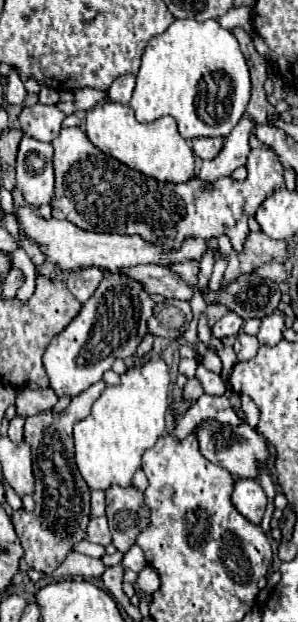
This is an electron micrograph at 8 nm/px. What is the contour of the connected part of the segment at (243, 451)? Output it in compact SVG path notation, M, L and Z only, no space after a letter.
M202 420L196 426L194 434L198 438L200 454L204 458L208 458L210 462L220 464L232 476L238 476L238 478L256 478L256 474L258 474L256 460L260 460L264 464L268 458L268 444L266 444L264 436L258 430L252 430L246 422L242 426L230 426L230 424L220 424L216 420Z

